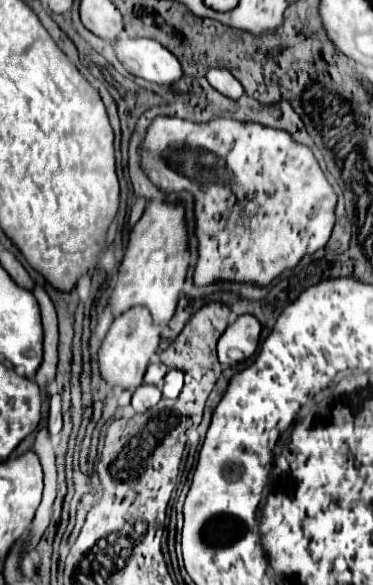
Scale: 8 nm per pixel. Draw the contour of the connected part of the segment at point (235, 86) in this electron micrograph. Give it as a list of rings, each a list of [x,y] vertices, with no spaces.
[[[211,67],[207,71],[207,81],[223,95],[227,95],[229,99],[239,99],[245,91],[243,91],[243,85],[233,77],[233,73],[225,67]]]

